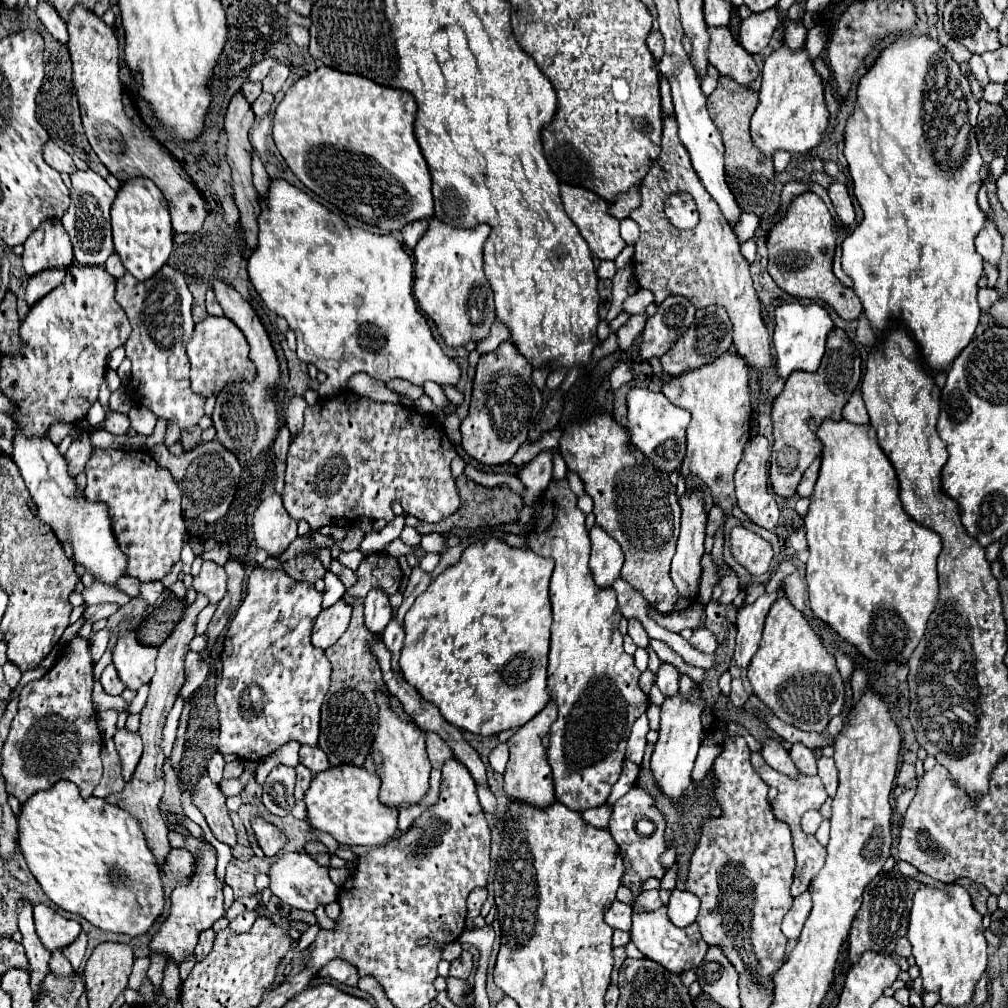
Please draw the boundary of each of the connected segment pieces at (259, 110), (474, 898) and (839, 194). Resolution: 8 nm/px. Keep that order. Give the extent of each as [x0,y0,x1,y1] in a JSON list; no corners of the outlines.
[[253,92,273,118],[467,888,487,920],[827,182,855,226]]

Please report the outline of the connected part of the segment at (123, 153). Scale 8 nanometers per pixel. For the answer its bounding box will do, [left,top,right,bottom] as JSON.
[67,6,207,234]

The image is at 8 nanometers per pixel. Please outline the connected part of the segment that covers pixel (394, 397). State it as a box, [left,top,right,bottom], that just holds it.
[347,374,399,402]

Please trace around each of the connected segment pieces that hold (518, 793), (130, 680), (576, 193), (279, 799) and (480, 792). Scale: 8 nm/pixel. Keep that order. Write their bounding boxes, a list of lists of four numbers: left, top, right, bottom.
[[505,702,557,806],[113,620,157,692],[561,186,625,260],[261,764,295,818],[477,784,497,814]]

